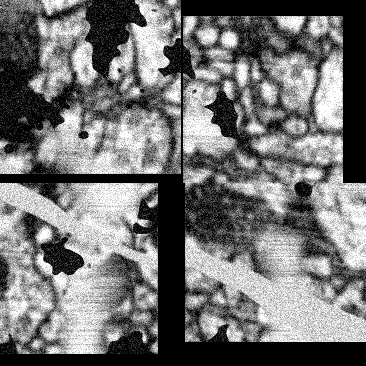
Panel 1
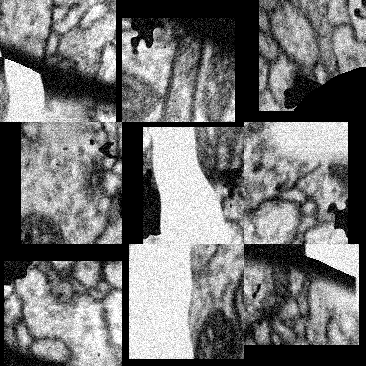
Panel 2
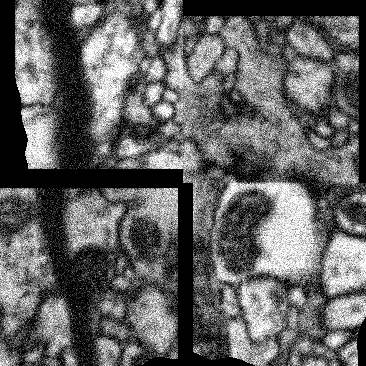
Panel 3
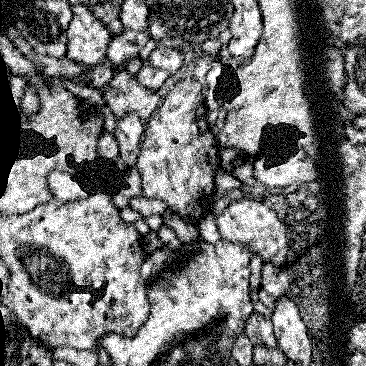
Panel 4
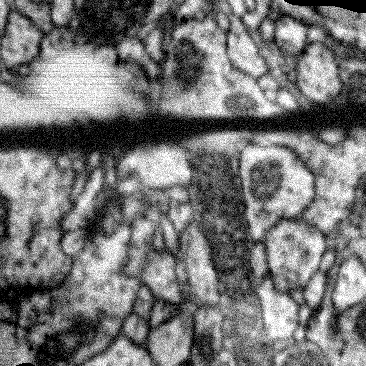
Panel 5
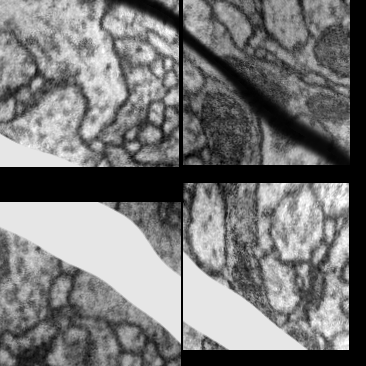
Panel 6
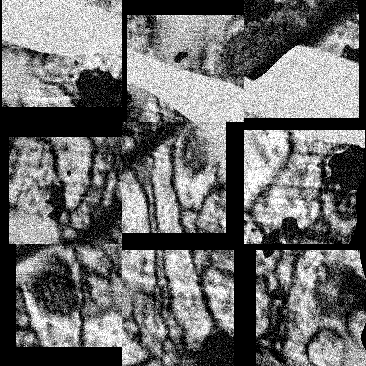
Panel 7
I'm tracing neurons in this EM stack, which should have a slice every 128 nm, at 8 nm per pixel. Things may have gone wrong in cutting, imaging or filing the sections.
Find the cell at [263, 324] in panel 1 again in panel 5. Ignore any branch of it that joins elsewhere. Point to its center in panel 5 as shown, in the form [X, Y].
[258, 258]

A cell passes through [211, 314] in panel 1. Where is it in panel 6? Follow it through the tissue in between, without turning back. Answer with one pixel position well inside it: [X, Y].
[208, 229]

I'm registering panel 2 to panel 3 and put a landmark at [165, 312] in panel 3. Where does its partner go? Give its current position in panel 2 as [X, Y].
[299, 10]

